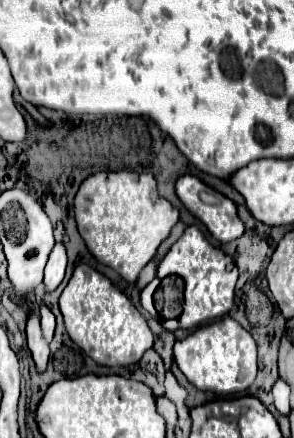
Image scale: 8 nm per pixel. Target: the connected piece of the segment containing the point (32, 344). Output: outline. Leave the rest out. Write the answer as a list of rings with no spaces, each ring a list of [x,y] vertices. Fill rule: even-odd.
[[[28,311],[26,335],[28,335],[28,347],[32,351],[32,357],[36,361],[36,367],[38,367],[38,371],[44,371],[46,369],[46,363],[48,363],[50,349],[48,349],[48,343],[44,339],[44,335],[42,335],[40,315],[36,311]]]

